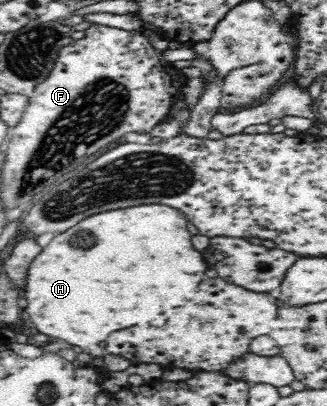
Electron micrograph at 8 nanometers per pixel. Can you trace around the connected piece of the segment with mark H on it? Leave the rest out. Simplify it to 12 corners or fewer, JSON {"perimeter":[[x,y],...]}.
{"perimeter":[[92,215],[30,263],[40,333],[98,357],[204,279],[184,215]]}

